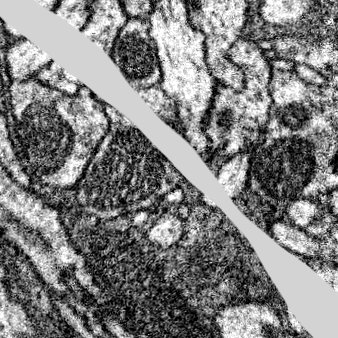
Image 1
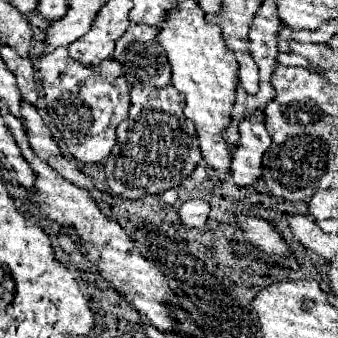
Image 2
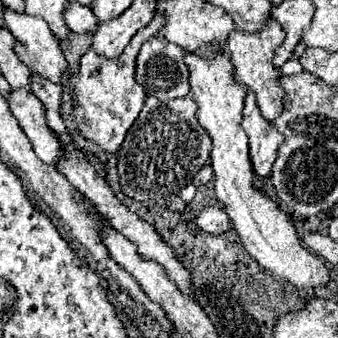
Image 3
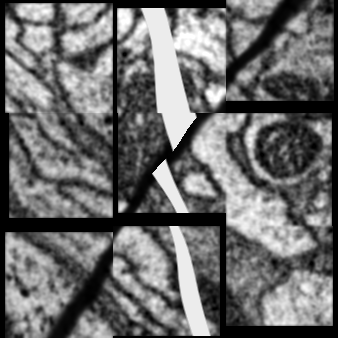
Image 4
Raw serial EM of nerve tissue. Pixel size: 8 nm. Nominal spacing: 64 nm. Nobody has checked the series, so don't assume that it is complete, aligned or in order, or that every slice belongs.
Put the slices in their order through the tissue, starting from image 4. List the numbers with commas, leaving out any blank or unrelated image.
4, 3, 2, 1

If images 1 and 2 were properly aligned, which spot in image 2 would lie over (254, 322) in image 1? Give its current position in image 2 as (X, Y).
(286, 296)

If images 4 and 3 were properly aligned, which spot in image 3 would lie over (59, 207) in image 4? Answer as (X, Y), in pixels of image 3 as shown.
(72, 200)

